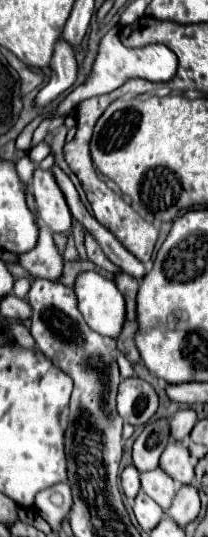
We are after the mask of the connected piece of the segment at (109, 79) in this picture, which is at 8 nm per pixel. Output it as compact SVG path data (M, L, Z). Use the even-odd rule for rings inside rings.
M117 25L105 34L105 46L99 48L99 56L97 56L97 60L93 64L93 72L91 72L89 80L83 86L77 86L59 104L57 114L71 114L81 100L95 98L95 96L101 96L101 94L109 94L115 88L119 88L119 84L123 84L125 80L143 78L143 80L149 80L149 82L169 82L175 76L177 57L167 46L151 44L151 46L143 46L143 48L125 48L121 44L121 38L119 38L120 29L120 25ZM111 48L121 48L121 50L111 50Z

